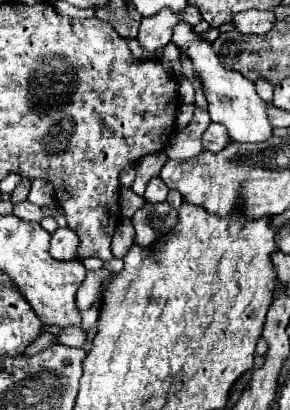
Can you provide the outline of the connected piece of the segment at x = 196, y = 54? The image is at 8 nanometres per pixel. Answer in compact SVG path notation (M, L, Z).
M179 24L175 28L173 42L187 52L193 64L193 70L197 70L205 82L205 88L207 88L205 96L209 102L211 120L217 124L223 124L233 142L267 142L273 136L273 126L267 120L267 104L257 96L255 84L247 80L243 74L223 68L213 46L207 40L199 38L199 34L195 34L191 26Z

